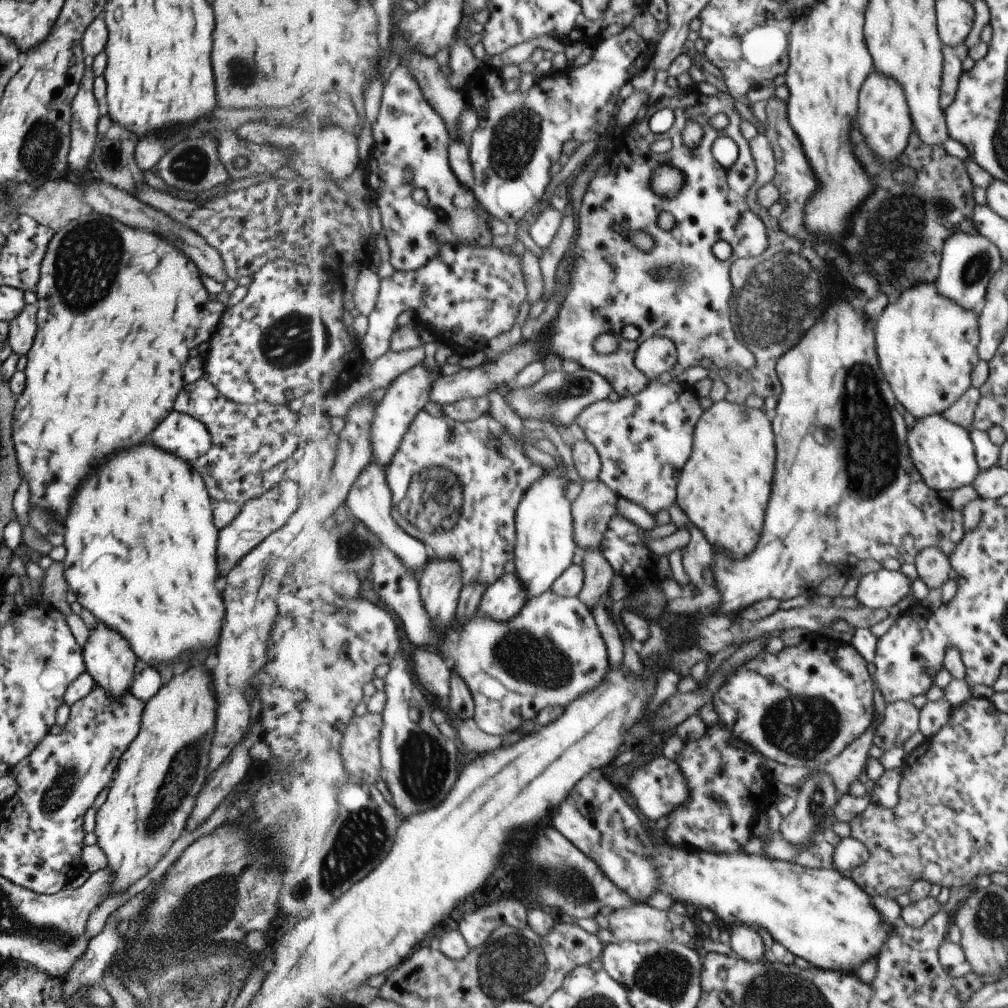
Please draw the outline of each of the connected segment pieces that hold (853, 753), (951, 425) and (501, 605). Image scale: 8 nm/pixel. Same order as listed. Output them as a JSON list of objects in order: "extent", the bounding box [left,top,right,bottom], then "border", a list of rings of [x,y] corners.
[{"extent":[822,723,879,798],"border":[[[871,723],[871,726],[841,755],[822,767],[825,772],[832,774],[838,785],[840,798],[850,794],[851,785],[859,780],[859,776],[867,768],[867,760],[869,760],[871,748],[873,748],[877,727],[879,725]]]},{"extent":[908,414,979,492],"border":[[[942,414],[916,419],[916,423],[909,429],[908,444],[911,456],[932,489],[939,492],[954,491],[956,488],[974,483],[979,468],[970,431]]]},{"extent":[479,570,530,621],"border":[[[516,570],[504,574],[484,592],[479,613],[498,621],[514,619],[530,598]]]}]

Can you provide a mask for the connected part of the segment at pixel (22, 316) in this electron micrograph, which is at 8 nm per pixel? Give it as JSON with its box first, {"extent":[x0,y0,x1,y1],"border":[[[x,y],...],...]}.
{"extent":[5,300,36,356],"border":[[[25,300],[23,308],[9,319],[5,337],[9,348],[19,356],[30,349],[36,331],[36,307],[34,303]]]}

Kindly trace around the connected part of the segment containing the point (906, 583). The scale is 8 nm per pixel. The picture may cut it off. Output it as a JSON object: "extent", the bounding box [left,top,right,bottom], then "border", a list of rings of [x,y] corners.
{"extent":[855,568,912,609],"border":[[[883,568],[861,577],[855,597],[864,607],[888,609],[911,594],[912,584],[903,572]]]}

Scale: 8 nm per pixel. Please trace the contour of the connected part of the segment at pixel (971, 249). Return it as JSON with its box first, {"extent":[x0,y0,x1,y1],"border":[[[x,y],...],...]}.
{"extent":[936,232,1002,313],"border":[[[956,232],[944,244],[942,266],[936,280],[939,292],[957,301],[962,307],[978,313],[985,302],[986,287],[989,286],[990,279],[993,278],[1002,261],[997,246],[983,234]]]}

